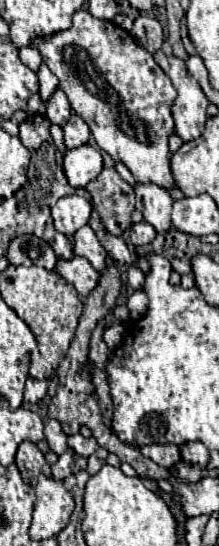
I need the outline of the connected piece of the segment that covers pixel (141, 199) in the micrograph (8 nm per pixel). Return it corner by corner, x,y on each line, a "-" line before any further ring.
136,183
136,209
144,215
158,233
170,229
170,213
172,213
172,193
160,185
144,185

